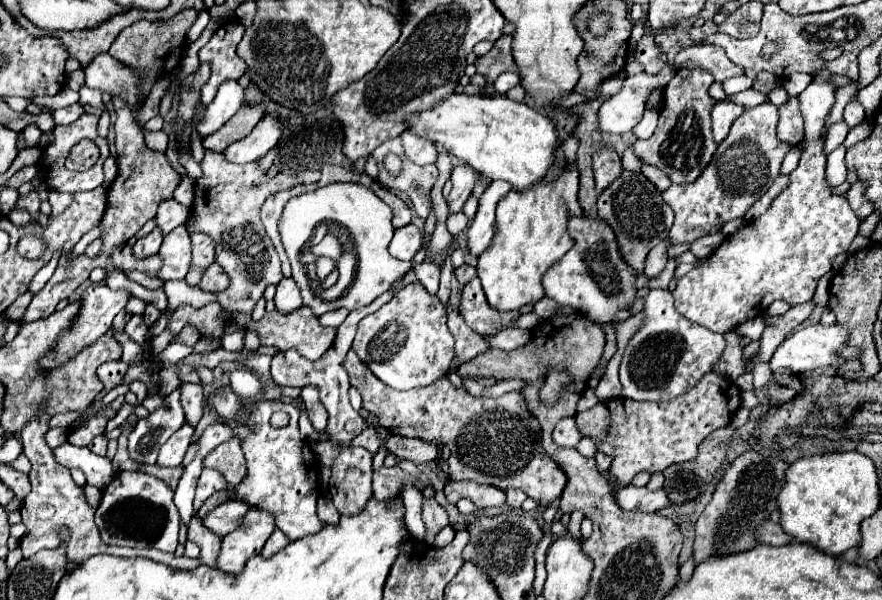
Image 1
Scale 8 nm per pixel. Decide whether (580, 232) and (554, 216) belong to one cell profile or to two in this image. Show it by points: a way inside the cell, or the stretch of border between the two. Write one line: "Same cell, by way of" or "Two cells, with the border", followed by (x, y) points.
Two cells, with the border (546, 295), (542, 286), (543, 275), (573, 247), (574, 241), (568, 234), (567, 223), (570, 216), (580, 216), (582, 212)

